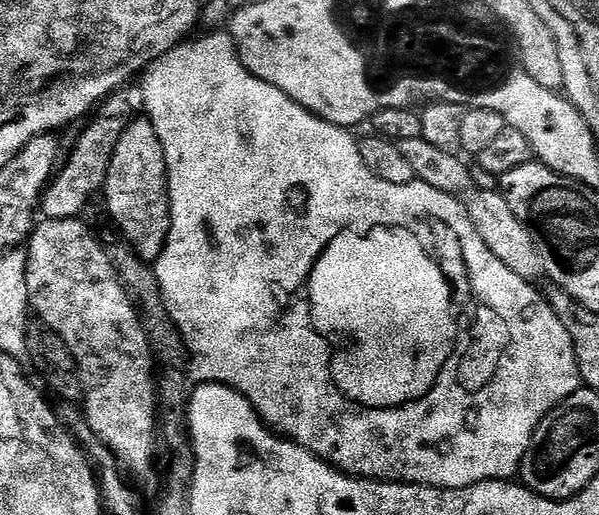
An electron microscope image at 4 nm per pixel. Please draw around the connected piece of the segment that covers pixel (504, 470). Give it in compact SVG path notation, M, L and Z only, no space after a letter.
M215 30L210 34L212 36L203 36L195 41L192 39L190 42L184 42L179 47L169 50L169 54L165 54L160 60L155 60L141 76L145 116L150 120L153 130L157 132L157 138L163 147L167 167L167 197L171 203L169 238L165 250L158 260L154 261L153 267L159 283L159 293L163 296L165 310L175 323L186 355L191 355L190 379L196 385L224 384L226 388L236 388L268 428L291 440L292 443L299 444L300 447L312 452L318 460L324 460L332 468L339 469L347 476L359 476L363 480L382 480L397 484L423 484L426 488L468 488L486 480L511 480L518 473L519 463L523 461L523 455L529 446L531 436L537 425L545 418L545 414L549 414L549 410L553 410L561 401L569 398L569 394L578 392L581 387L579 363L575 360L575 347L569 338L569 330L561 322L561 318L557 318L548 297L542 296L535 289L534 283L522 280L517 274L513 274L509 266L501 262L501 258L492 254L489 246L481 242L481 234L477 234L466 207L456 197L445 194L441 190L433 190L433 186L416 179L410 180L407 184L394 184L377 178L365 166L359 154L359 144L351 137L352 133L348 129L339 128L336 124L330 124L328 120L322 120L320 116L313 115L306 108L294 104L281 90L277 90L263 80L258 80L252 72L248 72L239 63L239 53L235 50L235 42L226 31Z

